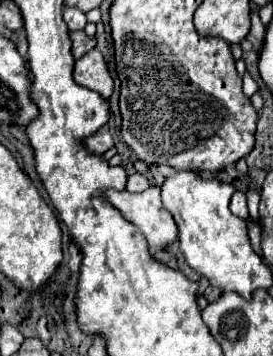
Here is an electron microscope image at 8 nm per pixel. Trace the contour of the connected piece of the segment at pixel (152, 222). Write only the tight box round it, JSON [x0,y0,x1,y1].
[104,187,178,247]

